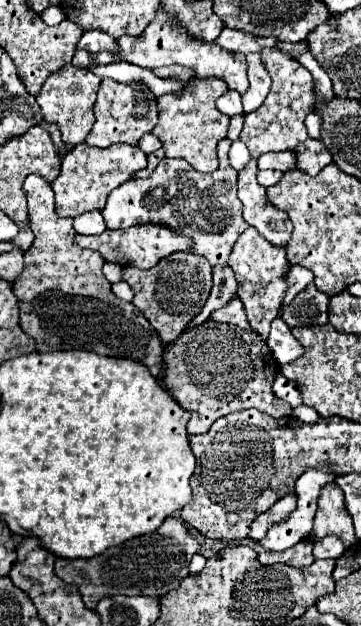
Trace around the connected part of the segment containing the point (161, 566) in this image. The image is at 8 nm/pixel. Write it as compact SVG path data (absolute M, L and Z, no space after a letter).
M166 518L158 530L132 538L120 546L112 546L94 558L56 558L54 570L66 584L76 584L84 604L94 610L96 602L104 596L124 594L160 598L170 590L176 590L180 582L190 574L190 558L194 556L194 552L198 552L198 548L198 540L188 534L182 522L178 522L176 518Z

